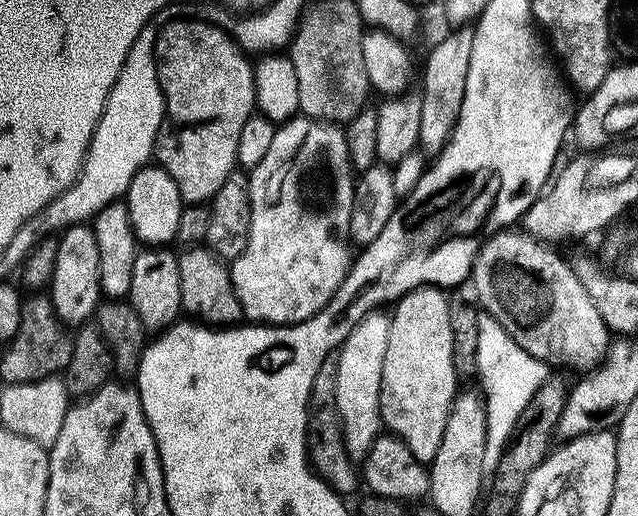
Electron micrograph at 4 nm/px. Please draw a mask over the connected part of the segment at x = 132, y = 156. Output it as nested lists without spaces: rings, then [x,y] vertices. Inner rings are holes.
[[[148,24],[142,33],[131,41],[127,59],[118,70],[118,79],[106,98],[100,120],[94,121],[89,137],[89,148],[82,163],[82,172],[67,191],[51,201],[41,215],[46,223],[63,223],[65,228],[93,220],[107,203],[119,202],[125,196],[132,177],[141,167],[147,166],[155,154],[154,142],[166,118],[166,102],[160,89],[160,73],[156,70],[155,41],[157,24]]]

